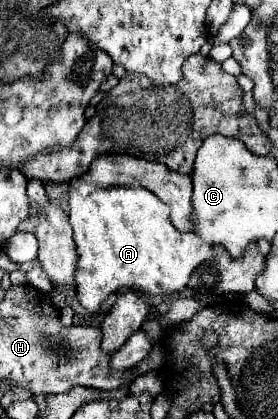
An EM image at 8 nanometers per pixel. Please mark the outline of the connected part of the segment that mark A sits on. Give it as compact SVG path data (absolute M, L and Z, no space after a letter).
M113 186L113 188L105 188L105 190L101 188L101 190L95 190L95 192L87 194L87 196L81 196L79 192L73 192L71 198L69 198L69 208L71 208L71 212L69 212L69 224L71 224L71 228L73 228L73 240L75 240L75 246L77 246L77 270L75 270L77 300L79 300L79 304L81 304L87 312L97 312L99 306L101 306L101 302L103 302L111 292L117 292L117 290L121 290L121 288L141 290L141 292L147 292L147 294L151 294L151 296L169 296L169 294L173 294L173 292L179 292L179 290L183 290L183 288L187 286L187 282L189 282L193 270L195 270L201 262L205 262L207 258L213 258L213 256L215 256L213 246L209 246L209 244L197 240L197 236L195 236L193 232L181 232L181 230L177 230L177 228L171 224L171 218L169 218L171 208L169 208L165 202L161 202L155 194L151 194L149 190L145 190L145 188L141 188L141 186Z

